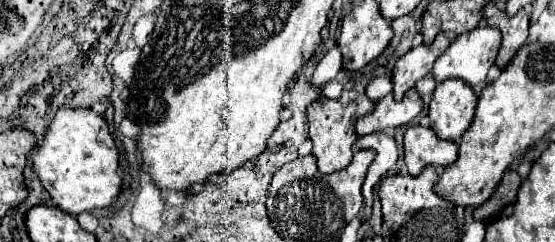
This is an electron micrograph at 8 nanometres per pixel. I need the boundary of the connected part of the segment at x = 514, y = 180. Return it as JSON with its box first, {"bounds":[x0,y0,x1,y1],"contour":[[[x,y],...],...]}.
{"bounds":[473,169,521,221],"contour":[[[507,169],[499,187],[495,189],[495,193],[479,207],[475,207],[473,211],[473,217],[477,221],[487,221],[491,215],[495,215],[497,211],[501,211],[505,205],[513,203],[515,201],[515,195],[519,191],[519,185],[521,185],[521,177],[517,175],[517,171],[513,169]]]}

